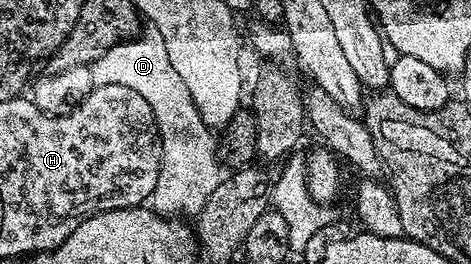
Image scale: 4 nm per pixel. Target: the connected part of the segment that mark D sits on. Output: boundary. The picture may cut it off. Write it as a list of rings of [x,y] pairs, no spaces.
[[[155,31],[137,36],[135,39],[121,41],[110,47],[90,66],[94,86],[121,85],[130,87],[130,91],[138,91],[146,103],[150,103],[150,111],[154,111],[156,126],[160,132],[160,149],[164,160],[160,163],[158,183],[150,198],[150,205],[161,215],[184,215],[197,208],[196,181],[204,181],[207,177],[215,178],[218,169],[218,137],[208,124],[198,115],[198,107],[194,107],[194,99],[190,99],[190,91],[186,91],[186,83],[174,67],[170,67],[170,59],[166,55],[166,43],[162,43],[162,35]]]

